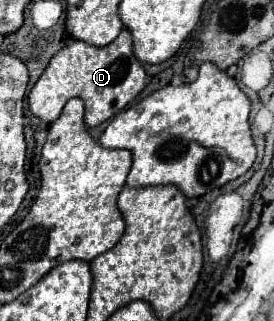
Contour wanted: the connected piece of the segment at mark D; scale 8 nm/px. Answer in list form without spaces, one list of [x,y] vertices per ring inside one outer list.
[[[123,29],[119,37],[105,47],[93,47],[83,41],[67,43],[59,53],[53,55],[47,69],[31,89],[27,103],[35,117],[43,119],[45,123],[51,123],[57,119],[69,99],[79,97],[85,103],[85,125],[95,127],[123,111],[143,91],[143,87],[143,65],[133,59],[129,31]]]

